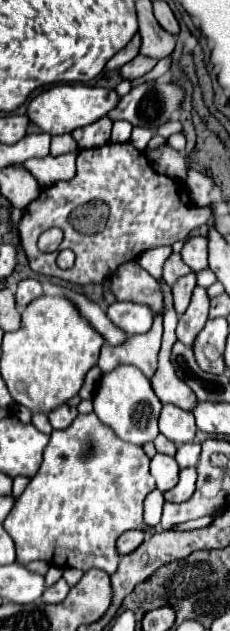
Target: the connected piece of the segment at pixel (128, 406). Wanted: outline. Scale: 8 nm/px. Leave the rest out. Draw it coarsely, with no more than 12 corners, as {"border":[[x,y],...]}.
{"border":[[121,364],[99,380],[93,410],[119,438],[157,438],[163,404]]}

